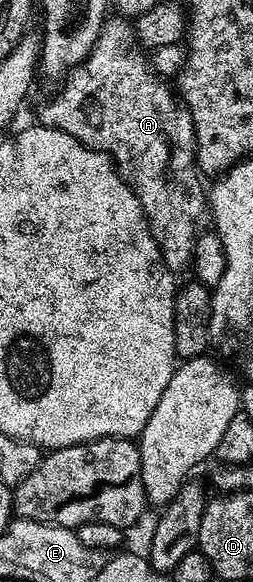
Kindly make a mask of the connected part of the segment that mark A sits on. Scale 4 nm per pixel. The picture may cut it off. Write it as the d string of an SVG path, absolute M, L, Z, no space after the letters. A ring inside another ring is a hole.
M122 16L108 17L91 55L62 79L63 87L44 104L38 121L73 136L90 150L98 150L111 159L141 204L147 226L161 252L161 260L165 260L173 272L186 271L190 267L197 231L200 229L199 217L205 214L205 186L203 190L195 165L195 129L187 107L176 97L172 87L170 90L151 71L146 57L148 55L136 43L132 23Z

